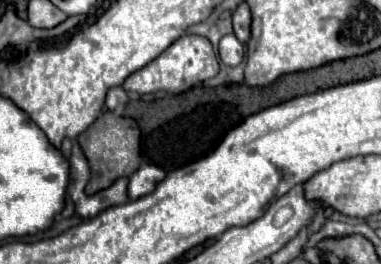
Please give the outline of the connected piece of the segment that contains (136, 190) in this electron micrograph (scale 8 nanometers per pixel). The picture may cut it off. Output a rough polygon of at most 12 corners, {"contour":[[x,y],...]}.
{"contour":[[154,164],[138,168],[128,178],[128,196],[138,200],[166,176]]}

